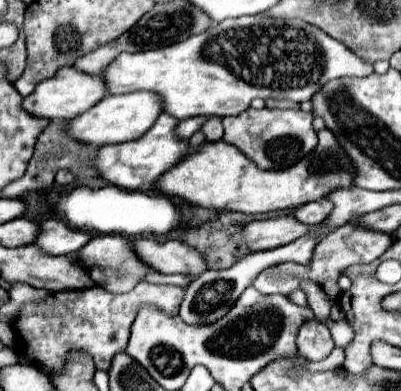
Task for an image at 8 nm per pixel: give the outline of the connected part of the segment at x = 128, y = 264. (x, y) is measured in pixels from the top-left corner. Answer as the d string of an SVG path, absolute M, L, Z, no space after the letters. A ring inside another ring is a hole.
M123 235L93 237L77 255L79 255L79 261L89 269L91 279L97 285L103 285L111 293L131 291L149 271L153 271L149 265L143 265L143 261L139 261L139 257L135 257L135 249L131 249L131 241ZM117 269L119 269L119 275L117 275Z

